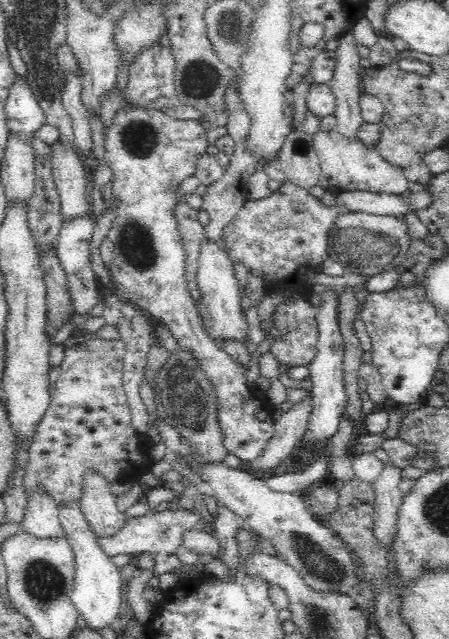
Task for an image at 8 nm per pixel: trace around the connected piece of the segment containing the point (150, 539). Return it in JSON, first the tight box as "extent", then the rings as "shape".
{"extent":[98,503,203,576],"shape":[[[187,503],[178,505],[176,509],[163,506],[152,513],[128,518],[127,523],[117,533],[99,538],[98,543],[100,549],[111,558],[121,554],[150,553],[154,557],[154,575],[161,576],[165,573],[177,572],[184,566],[175,556],[175,550],[183,543],[183,534],[187,530],[196,528],[201,519],[203,519],[201,514],[198,511],[190,511]]]}

